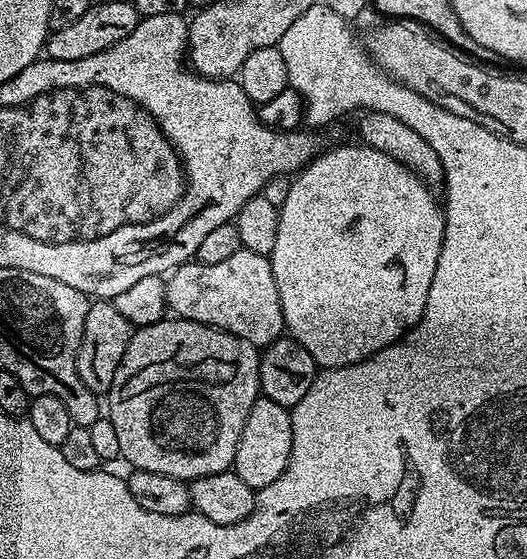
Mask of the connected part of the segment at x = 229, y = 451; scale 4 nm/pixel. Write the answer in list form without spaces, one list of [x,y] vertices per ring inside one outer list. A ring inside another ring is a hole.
[[[178,316],[168,317],[162,322],[154,322],[152,326],[138,327],[132,333],[131,343],[117,368],[117,376],[113,376],[113,384],[105,398],[105,414],[111,419],[113,428],[117,431],[117,441],[121,444],[122,461],[127,461],[129,467],[145,472],[157,472],[190,480],[201,476],[213,476],[213,472],[225,472],[235,464],[237,444],[241,440],[241,428],[245,428],[245,420],[249,416],[249,408],[253,408],[256,398],[260,397],[259,389],[259,355],[260,351],[253,344],[241,340],[237,336],[227,334],[216,326],[206,326],[200,322],[189,322]]]

